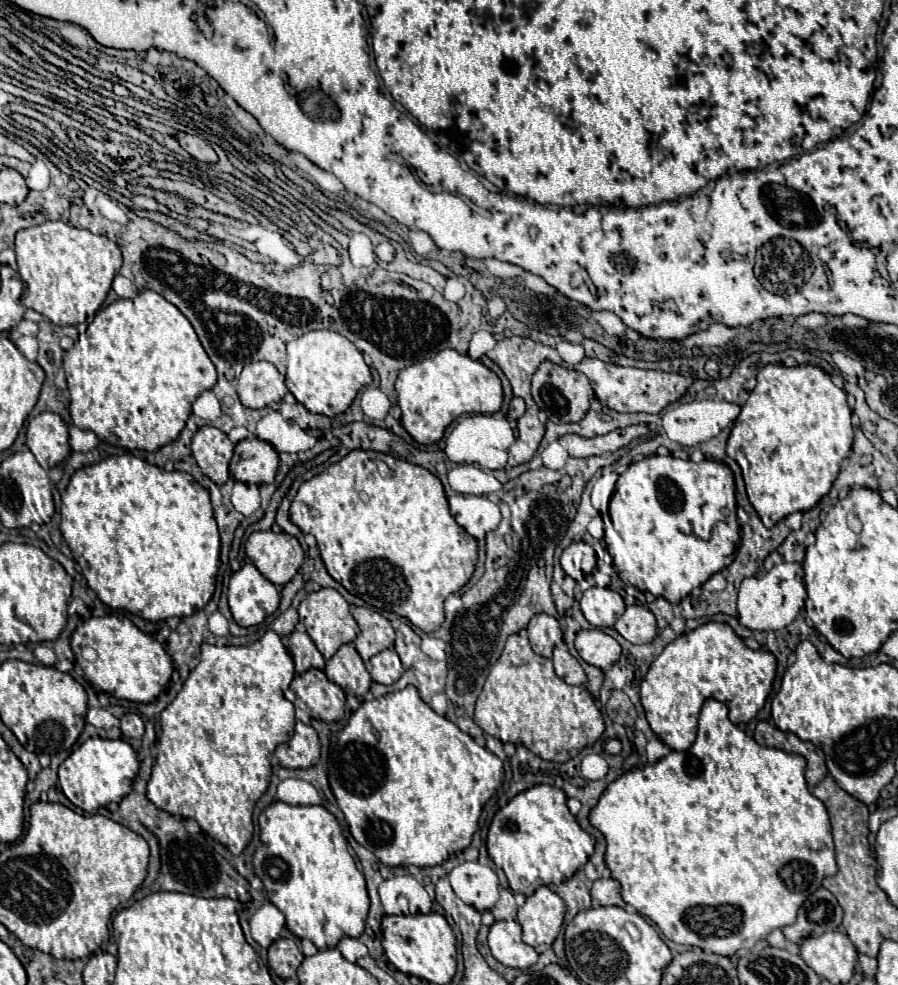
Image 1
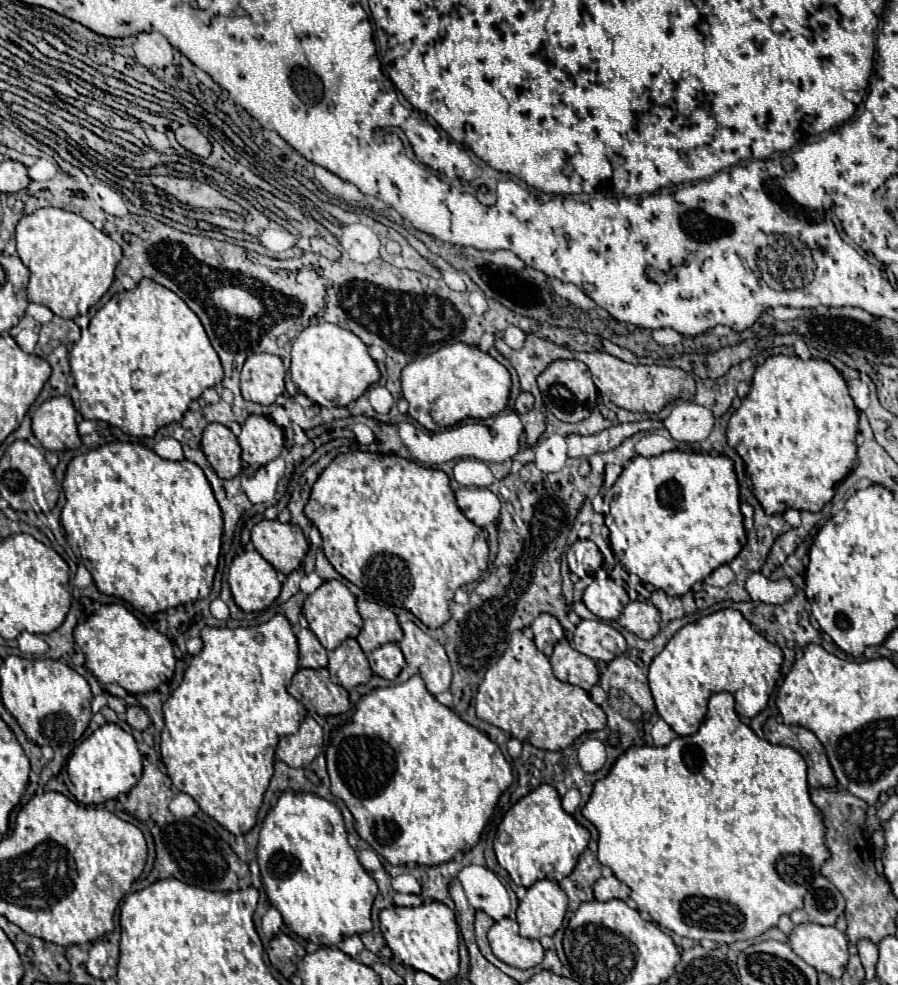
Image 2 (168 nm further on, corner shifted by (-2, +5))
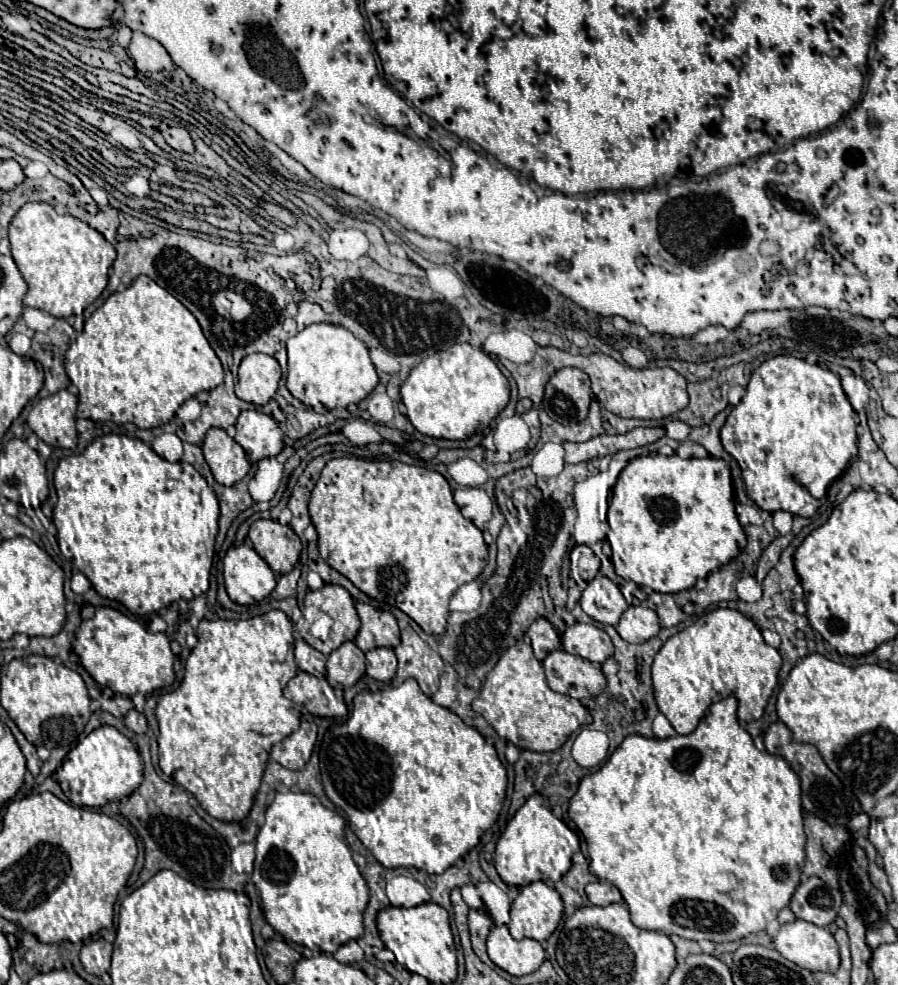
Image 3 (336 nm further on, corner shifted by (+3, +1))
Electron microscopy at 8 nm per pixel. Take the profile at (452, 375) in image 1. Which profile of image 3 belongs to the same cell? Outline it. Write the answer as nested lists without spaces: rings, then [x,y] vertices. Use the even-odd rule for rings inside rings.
[[[454,344],[448,350],[436,352],[426,360],[422,360],[418,366],[410,370],[410,376],[402,384],[400,394],[406,406],[406,416],[418,432],[432,438],[448,438],[448,440],[464,440],[474,432],[482,430],[506,408],[510,400],[510,388],[506,376],[500,372],[496,362],[484,350],[474,348],[470,344]]]

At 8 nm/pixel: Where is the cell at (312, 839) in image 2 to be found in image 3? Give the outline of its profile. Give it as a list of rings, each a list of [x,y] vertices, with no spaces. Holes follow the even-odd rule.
[[[278,792],[266,808],[266,822],[256,838],[256,860],[252,880],[262,896],[266,922],[286,940],[334,954],[344,942],[356,940],[364,934],[362,914],[368,906],[368,886],[352,860],[352,852],[344,838],[344,818],[338,812],[320,804],[308,792]]]

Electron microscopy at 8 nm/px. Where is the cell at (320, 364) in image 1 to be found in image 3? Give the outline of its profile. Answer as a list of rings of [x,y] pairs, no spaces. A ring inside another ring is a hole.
[[[310,324],[296,336],[288,338],[288,374],[286,374],[286,386],[294,398],[298,398],[306,406],[316,406],[320,402],[324,408],[346,408],[348,404],[362,402],[378,384],[378,374],[374,370],[374,364],[368,356],[368,348],[364,342],[360,342],[350,330],[342,326],[332,324]]]

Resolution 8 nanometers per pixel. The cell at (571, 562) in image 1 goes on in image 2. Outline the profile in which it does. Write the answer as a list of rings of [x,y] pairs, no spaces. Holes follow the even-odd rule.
[[[577,540],[567,554],[571,572],[579,576],[584,586],[591,584],[595,572],[603,566],[601,552],[595,545],[591,540]]]

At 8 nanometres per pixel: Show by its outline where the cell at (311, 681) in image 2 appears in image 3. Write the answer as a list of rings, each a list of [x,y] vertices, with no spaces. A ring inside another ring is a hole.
[[[298,672],[284,687],[284,696],[295,705],[304,706],[316,717],[345,717],[348,715],[342,691],[332,688],[326,678]]]

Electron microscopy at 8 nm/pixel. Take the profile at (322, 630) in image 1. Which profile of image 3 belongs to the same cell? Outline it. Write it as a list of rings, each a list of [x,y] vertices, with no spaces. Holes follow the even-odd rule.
[[[324,584],[320,590],[308,592],[304,598],[306,608],[316,608],[324,614],[328,614],[334,620],[334,626],[330,630],[330,636],[326,640],[314,638],[312,634],[304,634],[304,640],[320,650],[322,654],[330,654],[336,650],[342,642],[354,640],[360,628],[360,620],[354,610],[354,600],[352,596],[336,584]]]

